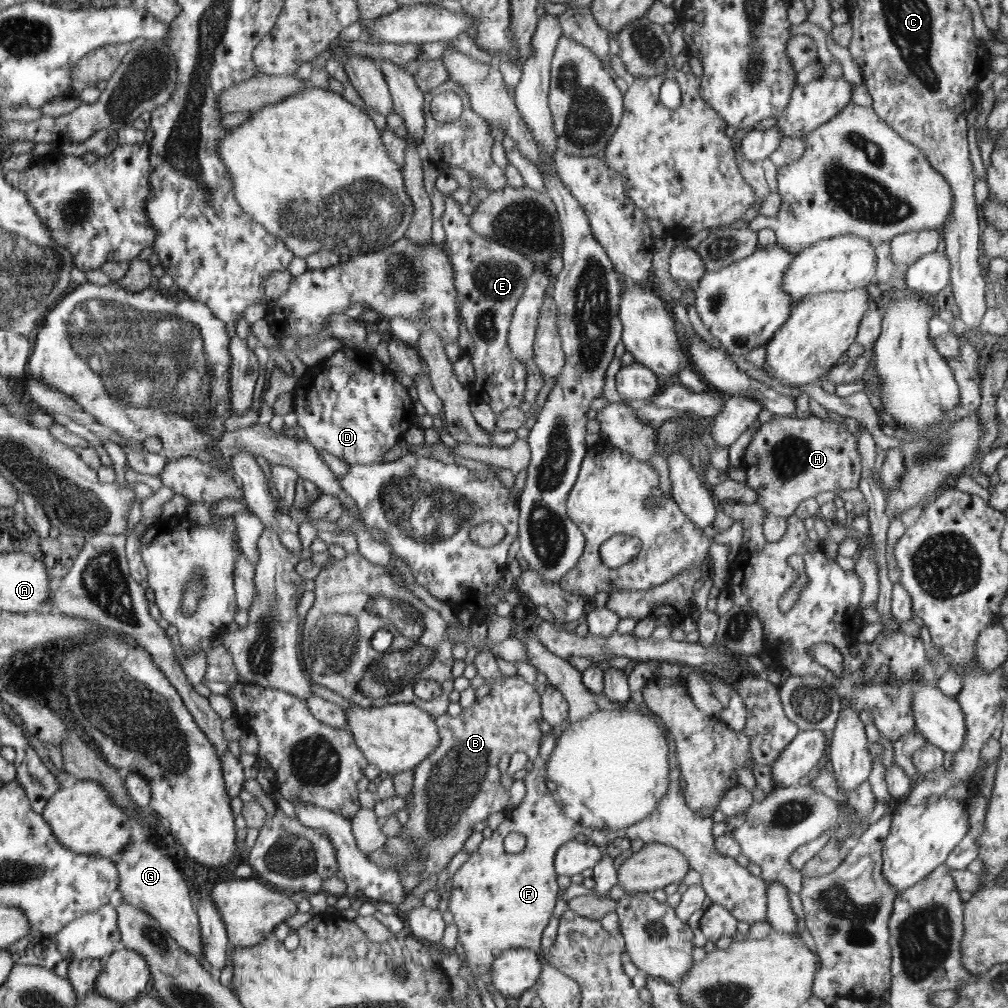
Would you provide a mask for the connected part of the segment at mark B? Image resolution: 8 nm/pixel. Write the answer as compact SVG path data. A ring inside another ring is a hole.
M480 649L473 663L476 665L478 675L483 676L485 684L493 685L492 690L483 699L476 701L457 716L451 716L447 712L437 717L437 727L440 731L441 745L430 754L426 761L414 769L414 783L411 793L406 796L409 820L404 825L404 831L398 836L390 837L384 847L389 853L402 855L406 860L416 857L423 862L424 871L422 878L428 879L432 875L437 878L442 870L452 860L455 854L460 852L466 838L472 834L472 826L476 822L487 820L494 812L500 812L508 804L508 792L500 786L500 770L498 762L506 754L511 756L514 752L524 752L528 757L536 756L540 752L542 738L545 736L540 730L540 722L543 719L541 713L541 697L534 685L524 681L524 678L506 676L492 658L488 649ZM405 837L414 837L418 841L406 843Z

